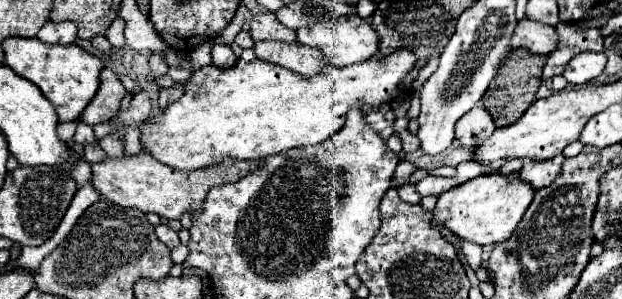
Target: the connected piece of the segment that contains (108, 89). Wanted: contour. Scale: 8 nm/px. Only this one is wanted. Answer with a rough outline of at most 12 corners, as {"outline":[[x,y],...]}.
{"outline":[[104,68],[98,92],[80,116],[90,126],[108,122],[124,94],[120,78]]}

